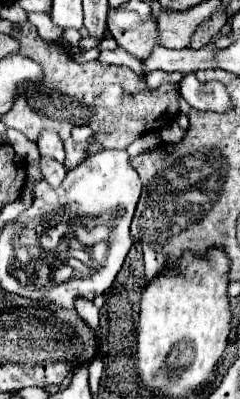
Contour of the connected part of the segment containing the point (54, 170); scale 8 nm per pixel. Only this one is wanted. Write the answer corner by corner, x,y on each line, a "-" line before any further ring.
40,157
40,167
42,167
42,173
44,173
44,179
56,187
56,183
62,183
64,177
66,177
66,169
62,163
54,161
54,159
46,159
46,157

